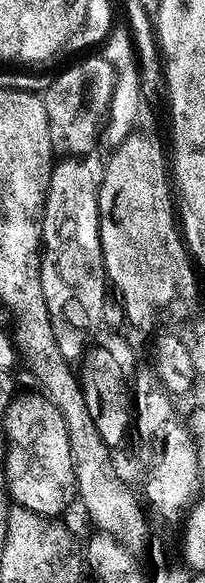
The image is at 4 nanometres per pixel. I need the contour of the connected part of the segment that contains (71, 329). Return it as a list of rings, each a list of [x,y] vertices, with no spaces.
[[[65,157],[60,161],[54,162],[53,172],[49,178],[49,192],[45,198],[45,216],[41,222],[41,241],[43,250],[41,252],[41,284],[43,285],[43,297],[47,301],[47,313],[51,317],[51,325],[55,333],[55,341],[59,345],[59,353],[63,353],[63,357],[68,361],[80,360],[86,354],[85,335],[81,331],[93,331],[97,326],[102,326],[107,301],[105,301],[105,283],[107,287],[107,276],[105,273],[105,254],[100,243],[100,207],[97,204],[98,199],[98,180],[89,172],[89,167],[85,164],[86,160],[81,157]]]

